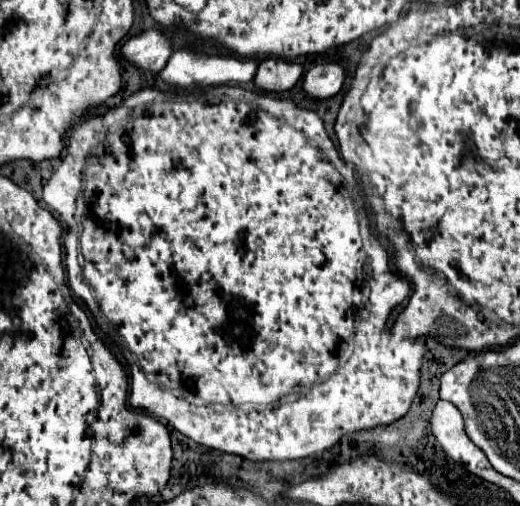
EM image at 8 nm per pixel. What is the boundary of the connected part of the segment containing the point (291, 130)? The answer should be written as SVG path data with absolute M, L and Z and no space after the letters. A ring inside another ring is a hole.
M217 86L209 88L209 92L197 90L171 94L157 92L153 88L139 90L139 94L129 96L119 108L108 110L96 117L69 130L61 166L43 186L43 200L47 202L47 206L51 206L55 212L63 216L63 222L67 226L63 244L67 250L65 264L71 290L75 290L77 296L83 298L87 304L91 304L91 300L99 302L103 310L101 317L104 318L104 322L101 322L104 324L102 328L100 327L102 324L98 323L99 329L113 339L129 363L128 403L131 408L145 408L151 414L165 418L177 432L181 432L183 436L191 438L197 444L229 454L239 454L249 460L307 458L311 454L331 448L347 432L385 426L407 414L419 386L419 368L425 346L417 340L393 340L389 330L385 328L385 320L389 318L391 308L395 308L399 302L403 302L403 298L407 298L411 286L403 276L391 270L385 248L369 234L367 214L359 208L357 200L353 198L357 194L353 170L337 154L331 138L325 134L321 118L315 112L299 110L292 101L281 100L270 93L249 92L237 86ZM113 114L127 114L127 118L119 122L115 120ZM81 170L85 178L83 186L77 188L77 178L81 184ZM79 194L83 194L81 200L85 202L85 210L75 208L79 206ZM351 336L355 338L355 350L349 356L349 360L341 368L337 368L339 344L343 340L349 340ZM179 386L191 392L183 397L175 396L171 390ZM202 391L203 393L207 391L207 394L211 392L213 400L194 402L196 395L200 395Z

